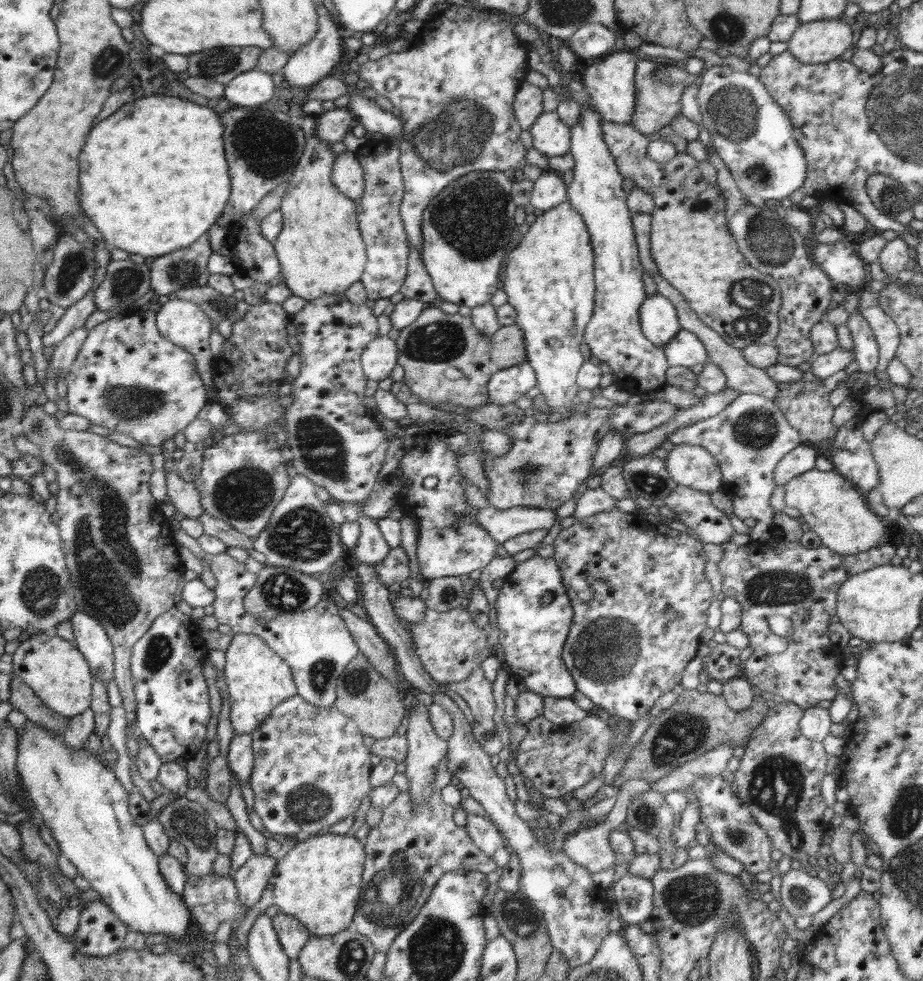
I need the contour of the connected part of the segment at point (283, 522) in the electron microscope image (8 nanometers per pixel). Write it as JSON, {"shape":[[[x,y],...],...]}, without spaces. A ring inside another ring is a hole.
{"shape":[[[302,475],[290,482],[280,504],[276,506],[268,526],[252,537],[254,549],[266,556],[266,566],[284,567],[307,575],[330,570],[346,554],[339,533],[339,525],[327,515],[324,501],[316,495],[317,484]]]}

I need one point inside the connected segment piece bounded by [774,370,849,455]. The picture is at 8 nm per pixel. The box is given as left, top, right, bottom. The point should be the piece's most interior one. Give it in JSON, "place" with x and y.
{"place":[806,406]}

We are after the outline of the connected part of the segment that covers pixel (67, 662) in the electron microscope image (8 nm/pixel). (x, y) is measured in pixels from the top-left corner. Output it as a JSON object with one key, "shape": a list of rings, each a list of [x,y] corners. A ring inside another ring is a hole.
{"shape":[[[33,634],[20,644],[13,659],[12,675],[20,678],[52,711],[72,718],[90,707],[94,675],[86,658],[64,638]]]}

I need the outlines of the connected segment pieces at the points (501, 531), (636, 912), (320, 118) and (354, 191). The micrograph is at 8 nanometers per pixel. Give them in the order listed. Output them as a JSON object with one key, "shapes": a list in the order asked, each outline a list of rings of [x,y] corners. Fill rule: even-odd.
{"shapes":[[[[489,506],[478,508],[473,520],[480,527],[484,527],[494,540],[502,543],[518,534],[524,534],[524,532],[548,531],[556,524],[556,511],[527,506],[500,510]]],[[[630,871],[614,883],[614,899],[622,920],[639,925],[652,916],[653,884],[647,878],[636,876]]],[[[347,108],[323,111],[316,117],[317,135],[321,142],[328,144],[344,141],[349,131],[356,125],[356,118]]],[[[355,153],[338,154],[333,171],[332,183],[347,198],[358,201],[365,194],[365,173]]]]}

